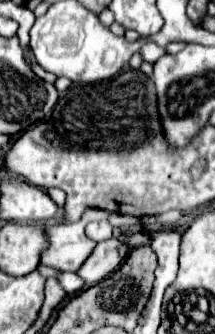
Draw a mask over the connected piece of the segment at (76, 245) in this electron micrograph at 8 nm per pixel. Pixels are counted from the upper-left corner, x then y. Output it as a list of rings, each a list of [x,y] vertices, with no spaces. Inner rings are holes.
[[[84,222],[50,226],[46,228],[46,238],[48,246],[40,264],[64,272],[76,272],[94,248],[94,242],[84,234]]]

